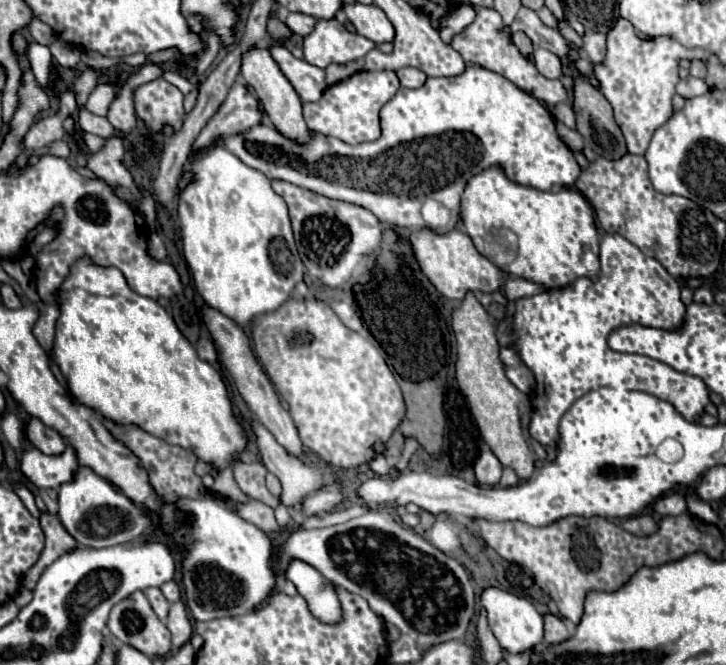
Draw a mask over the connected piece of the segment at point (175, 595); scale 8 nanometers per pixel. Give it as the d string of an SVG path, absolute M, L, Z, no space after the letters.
M168 581L168 583L166 583L166 585L162 585L160 589L162 589L164 597L166 597L170 603L174 603L174 601L178 601L178 599L180 599L180 587L176 585L176 581Z

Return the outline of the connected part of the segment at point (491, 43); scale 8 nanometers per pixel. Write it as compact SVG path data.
M476 7L476 13L478 13L476 21L462 35L454 37L454 41L452 41L452 47L464 57L466 63L480 65L480 67L486 67L490 71L496 71L498 75L506 77L508 81L512 81L514 85L518 85L520 89L534 95L536 99L540 99L546 105L556 105L556 103L567 101L568 91L559 79L546 79L538 72L531 59L526 59L518 53L518 49L510 41L508 29L502 27L502 17L498 15L498 11Z

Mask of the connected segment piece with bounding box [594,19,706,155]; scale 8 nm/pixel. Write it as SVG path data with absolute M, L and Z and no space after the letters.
M618 19L614 29L608 33L606 61L602 65L594 65L594 73L604 97L614 109L616 123L626 137L630 153L644 155L652 133L670 119L680 59L706 59L706 53L700 49L684 49L670 37L642 41L634 35L634 27L626 19Z

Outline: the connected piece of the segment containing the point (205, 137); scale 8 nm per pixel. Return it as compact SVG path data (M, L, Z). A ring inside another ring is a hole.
M234 83L226 97L226 103L220 105L218 113L202 129L198 141L194 141L192 151L206 149L216 139L222 139L230 133L244 133L250 129L250 125L256 125L262 119L266 119L266 113L258 107L256 95L250 93L244 83Z

